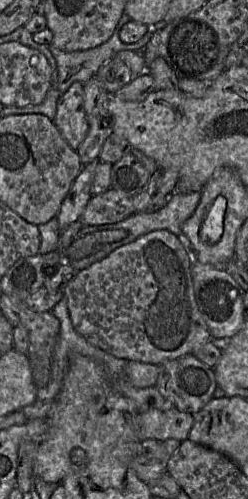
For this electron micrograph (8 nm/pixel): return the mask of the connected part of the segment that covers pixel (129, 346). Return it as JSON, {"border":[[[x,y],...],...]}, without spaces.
{"border":[[[156,230],[136,238],[131,243],[113,250],[105,258],[93,263],[91,266],[78,271],[77,275],[69,281],[64,289],[67,297],[68,309],[74,329],[94,346],[112,354],[115,357],[160,365],[165,361],[176,359],[194,352],[212,340],[209,329],[197,306],[194,295],[193,280],[191,276],[193,258],[185,240],[168,230]]]}

